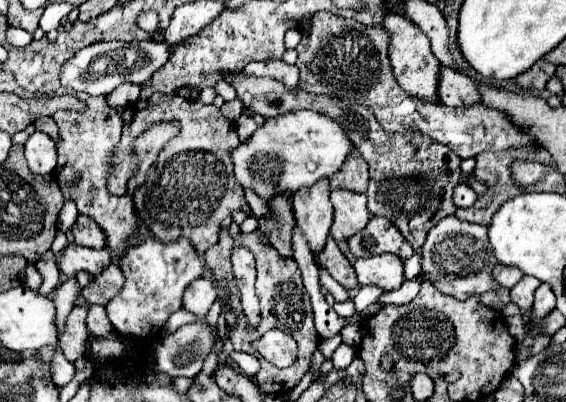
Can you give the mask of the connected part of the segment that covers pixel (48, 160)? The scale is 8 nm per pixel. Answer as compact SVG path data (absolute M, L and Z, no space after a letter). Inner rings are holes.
M36 131L28 139L28 143L24 147L24 155L28 159L28 167L32 173L36 173L36 175L54 173L54 169L56 169L56 145L46 133Z

